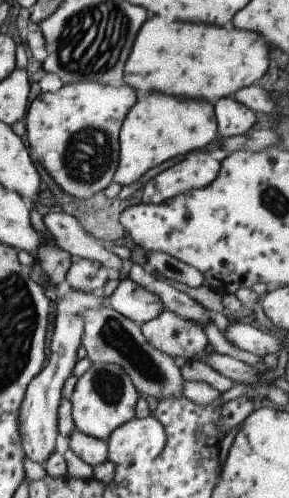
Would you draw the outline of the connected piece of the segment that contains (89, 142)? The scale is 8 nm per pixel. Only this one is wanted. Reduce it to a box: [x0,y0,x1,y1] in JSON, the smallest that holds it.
[24,80,134,198]

